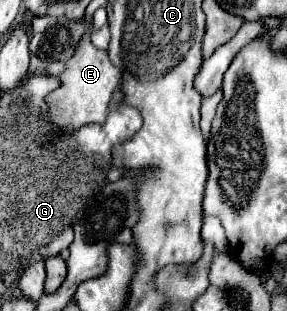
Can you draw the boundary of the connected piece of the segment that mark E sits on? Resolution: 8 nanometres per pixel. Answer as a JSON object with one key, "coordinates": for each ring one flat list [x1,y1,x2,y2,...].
{"coordinates":[[85,35,83,43,79,43,79,51,75,51,65,67,67,69,59,77,61,87,47,97,49,119,67,131,75,131,81,125,89,123,103,123,107,115,107,103,113,91,121,85,121,73,107,59,107,51,95,49,89,41,89,35]]}

